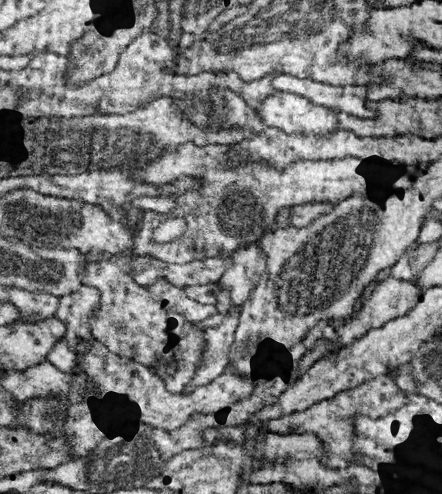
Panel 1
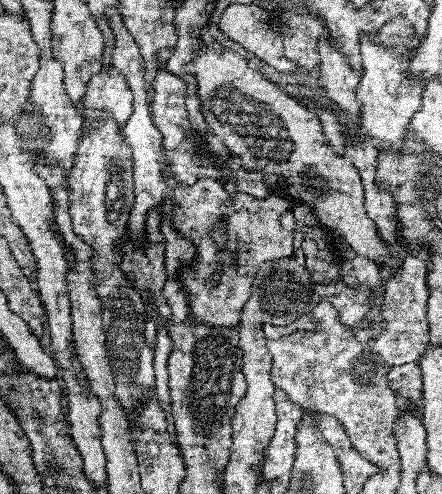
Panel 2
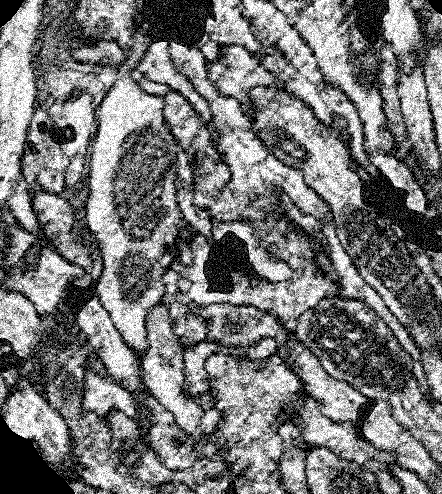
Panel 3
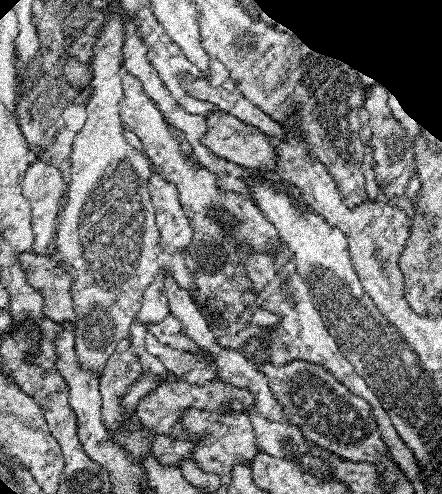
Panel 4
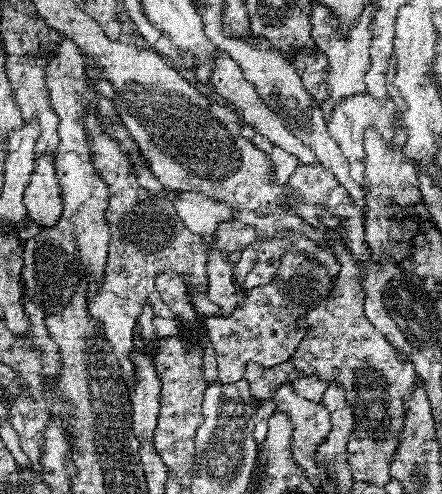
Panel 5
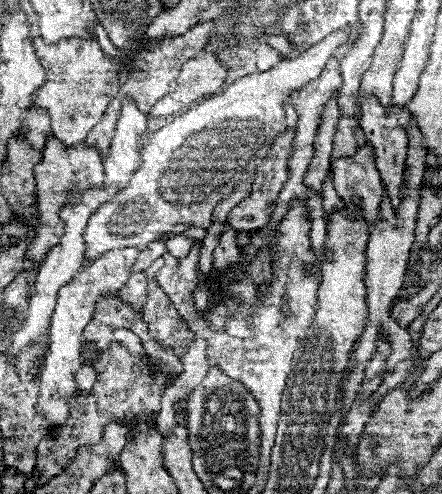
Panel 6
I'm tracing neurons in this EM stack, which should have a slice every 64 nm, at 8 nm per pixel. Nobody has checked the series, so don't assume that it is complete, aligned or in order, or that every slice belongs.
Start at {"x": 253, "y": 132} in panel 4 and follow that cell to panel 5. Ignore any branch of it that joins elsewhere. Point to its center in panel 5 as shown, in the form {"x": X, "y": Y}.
{"x": 42, "y": 197}

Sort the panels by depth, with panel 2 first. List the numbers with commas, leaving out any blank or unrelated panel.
2, 3, 6, 4, 1, 5

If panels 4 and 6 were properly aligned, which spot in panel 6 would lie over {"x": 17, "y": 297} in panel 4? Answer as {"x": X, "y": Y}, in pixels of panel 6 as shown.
{"x": 97, "y": 138}

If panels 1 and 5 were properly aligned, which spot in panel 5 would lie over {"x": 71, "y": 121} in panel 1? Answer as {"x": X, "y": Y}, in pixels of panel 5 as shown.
{"x": 78, "y": 405}

